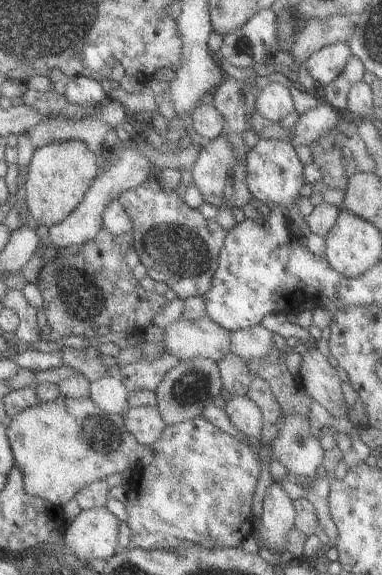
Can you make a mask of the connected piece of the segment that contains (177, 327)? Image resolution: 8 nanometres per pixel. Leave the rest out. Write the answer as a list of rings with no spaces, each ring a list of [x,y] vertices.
[[[207,316],[196,320],[184,320],[178,317],[177,321],[170,323],[164,329],[164,338],[161,342],[167,353],[173,354],[179,361],[199,356],[218,362],[231,354],[229,342],[231,332],[211,321]]]

